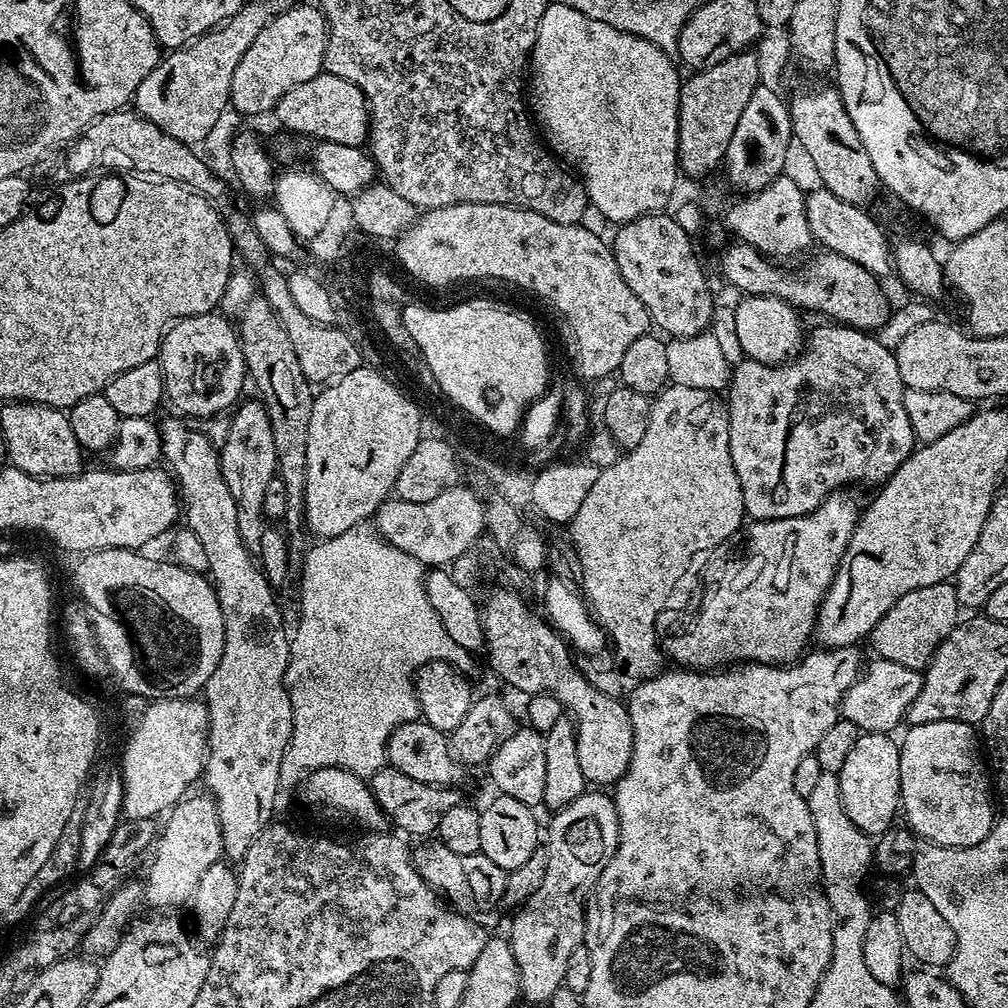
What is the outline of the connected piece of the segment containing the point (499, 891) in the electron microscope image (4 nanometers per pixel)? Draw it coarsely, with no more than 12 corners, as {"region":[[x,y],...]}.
{"region":[[438,842],[411,849],[428,887],[489,930],[506,875],[479,852]]}

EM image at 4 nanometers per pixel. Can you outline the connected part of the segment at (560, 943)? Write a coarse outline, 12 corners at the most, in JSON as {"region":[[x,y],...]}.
{"region":[[586,790],[546,828],[542,886],[506,939],[520,994],[548,1002],[584,942],[588,893],[620,841]]}

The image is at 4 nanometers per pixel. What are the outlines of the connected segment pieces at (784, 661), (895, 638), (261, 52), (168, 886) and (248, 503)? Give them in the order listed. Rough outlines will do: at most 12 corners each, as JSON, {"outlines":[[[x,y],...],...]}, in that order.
{"outlines":[[[862,515],[758,520],[662,651],[791,666]],[[955,583],[910,590],[878,618],[875,655],[927,668],[958,627]],[[293,3],[250,42],[231,107],[271,113],[320,75],[328,23]],[[211,795],[167,813],[142,896],[187,905],[224,847]],[[259,399],[231,415],[218,451],[238,534],[256,550],[266,489],[278,473]]]}

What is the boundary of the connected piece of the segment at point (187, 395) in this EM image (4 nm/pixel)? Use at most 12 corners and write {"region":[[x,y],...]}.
{"region":[[219,311],[177,320],[160,341],[167,403],[219,417],[246,369]]}

